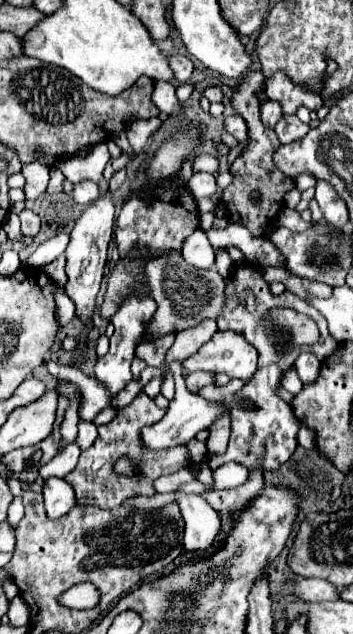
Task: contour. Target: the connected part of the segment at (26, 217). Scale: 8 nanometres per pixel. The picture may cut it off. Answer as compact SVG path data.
M25 209L25 211L21 213L21 233L23 233L25 237L35 237L35 235L39 233L39 227L41 227L39 215Z

